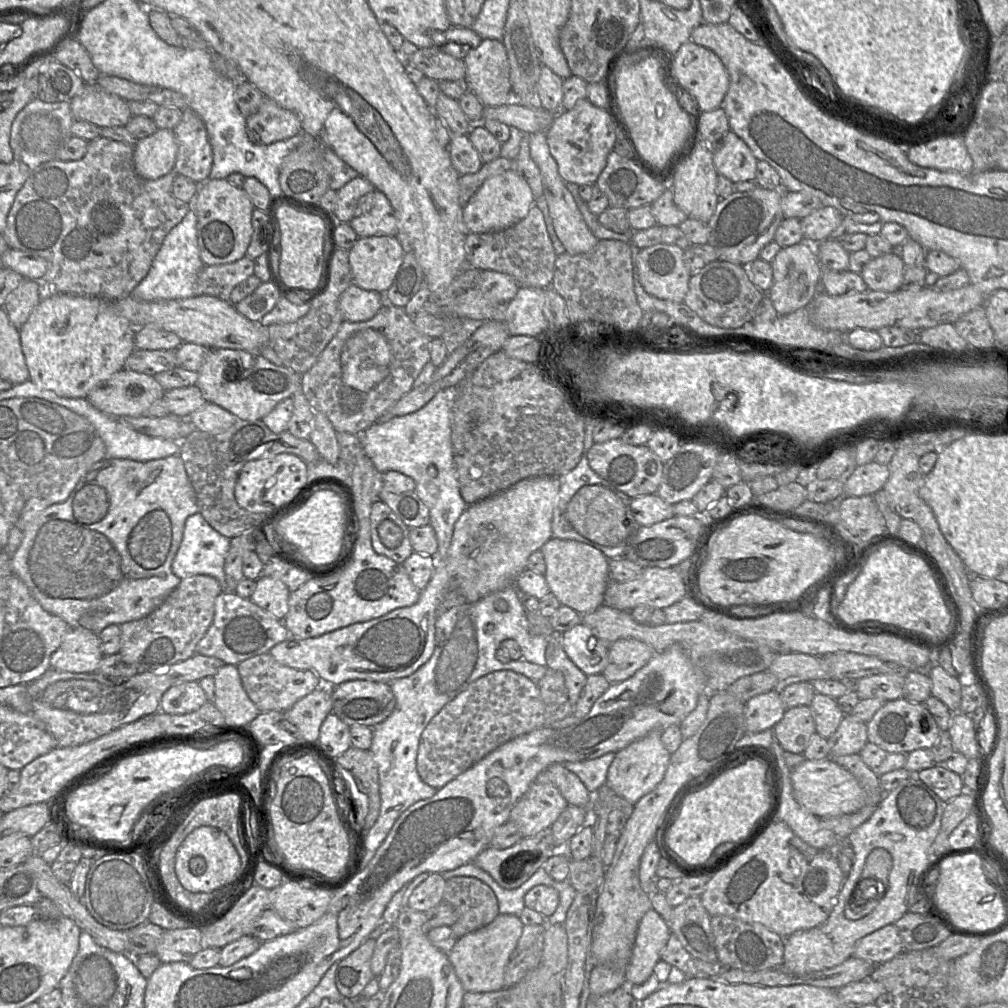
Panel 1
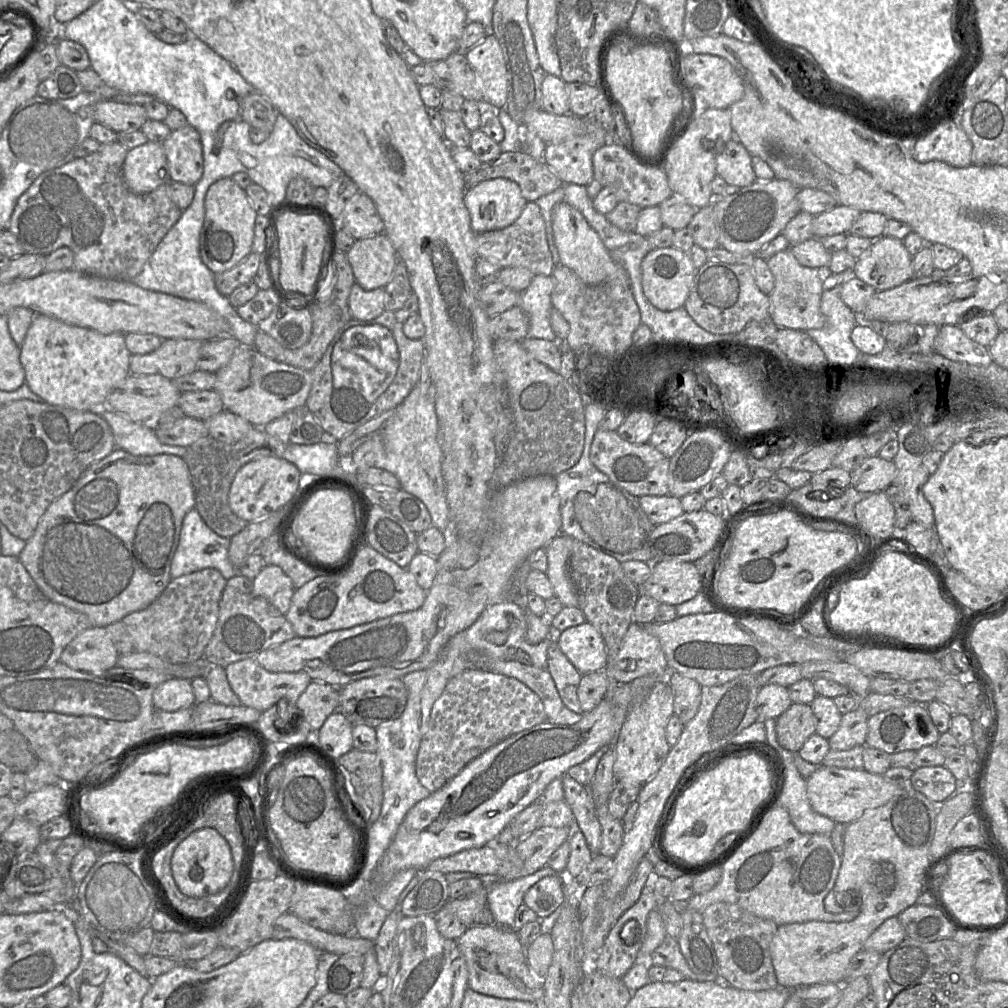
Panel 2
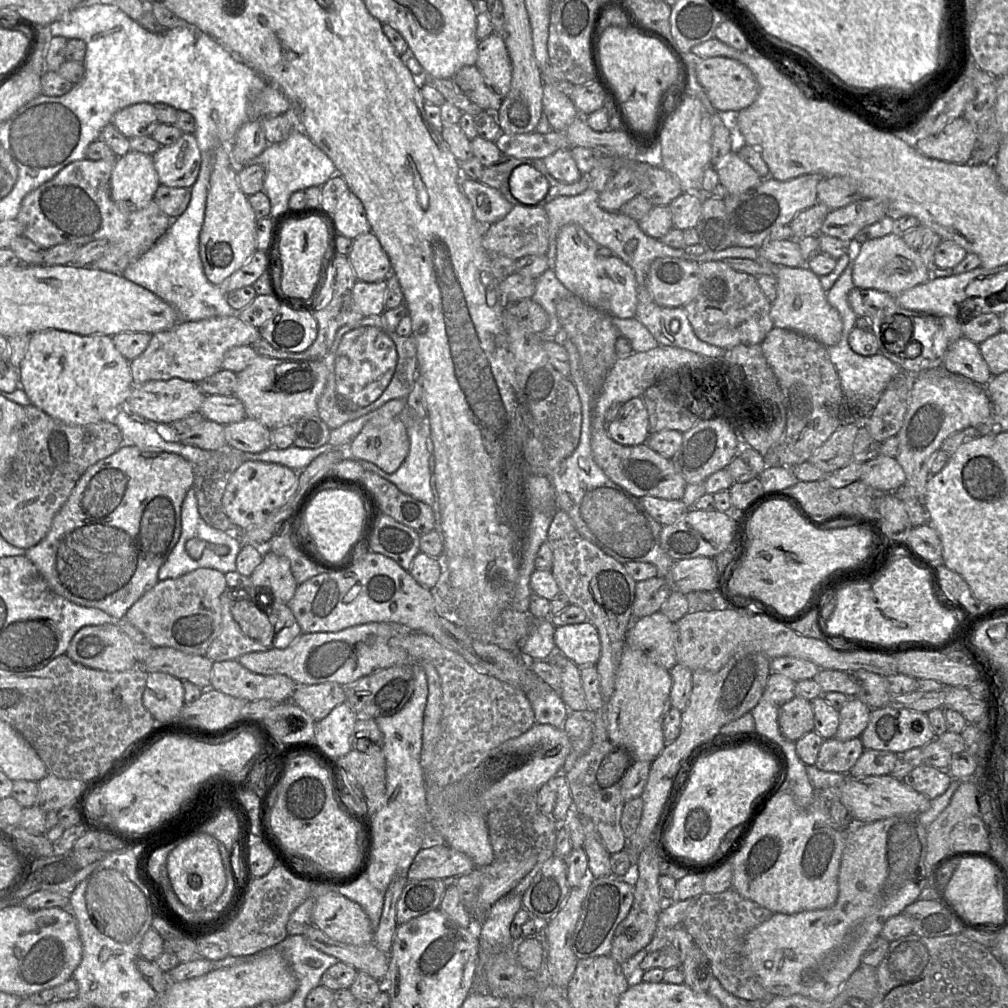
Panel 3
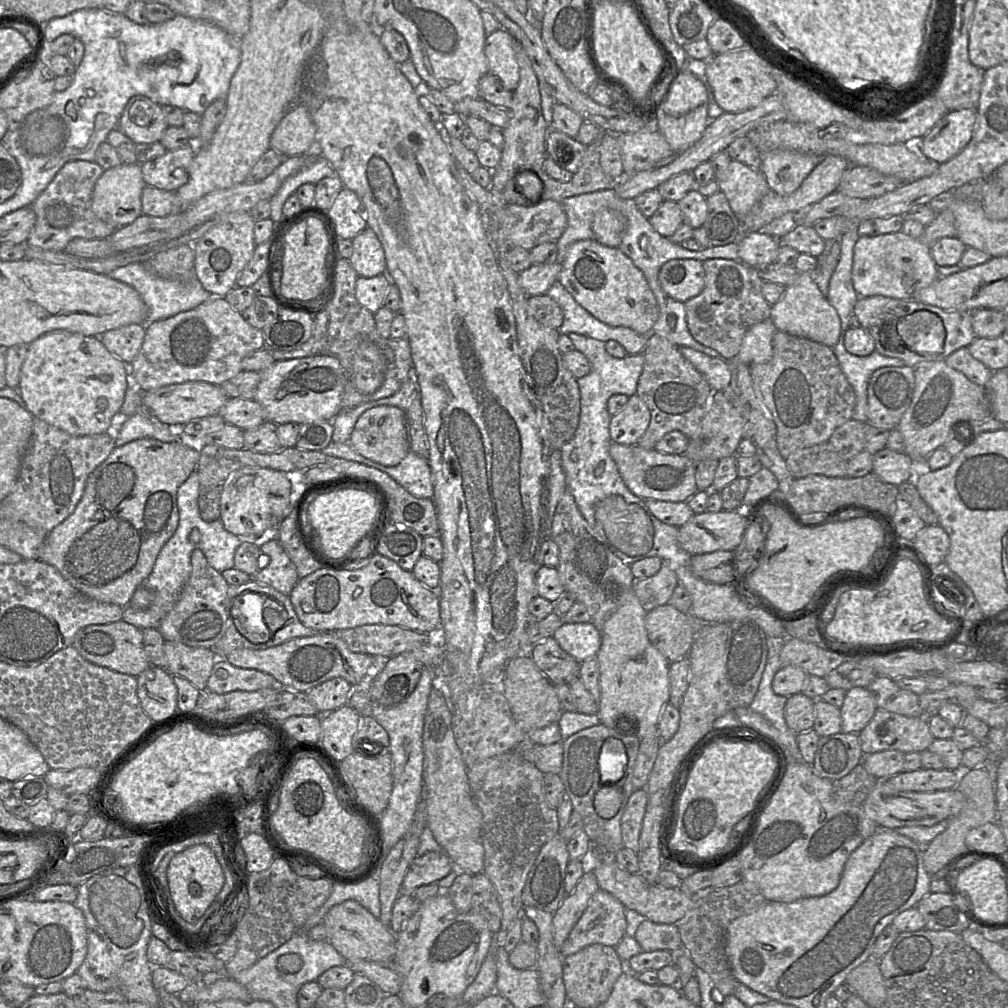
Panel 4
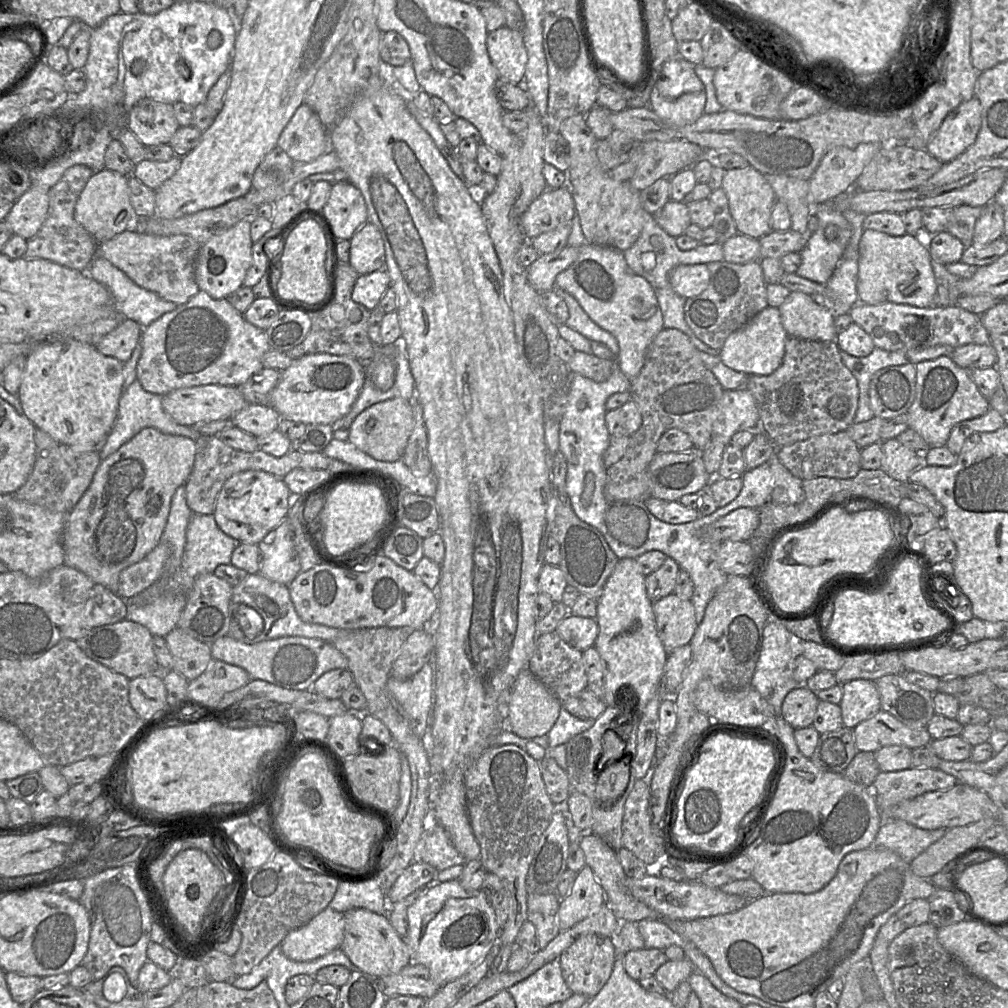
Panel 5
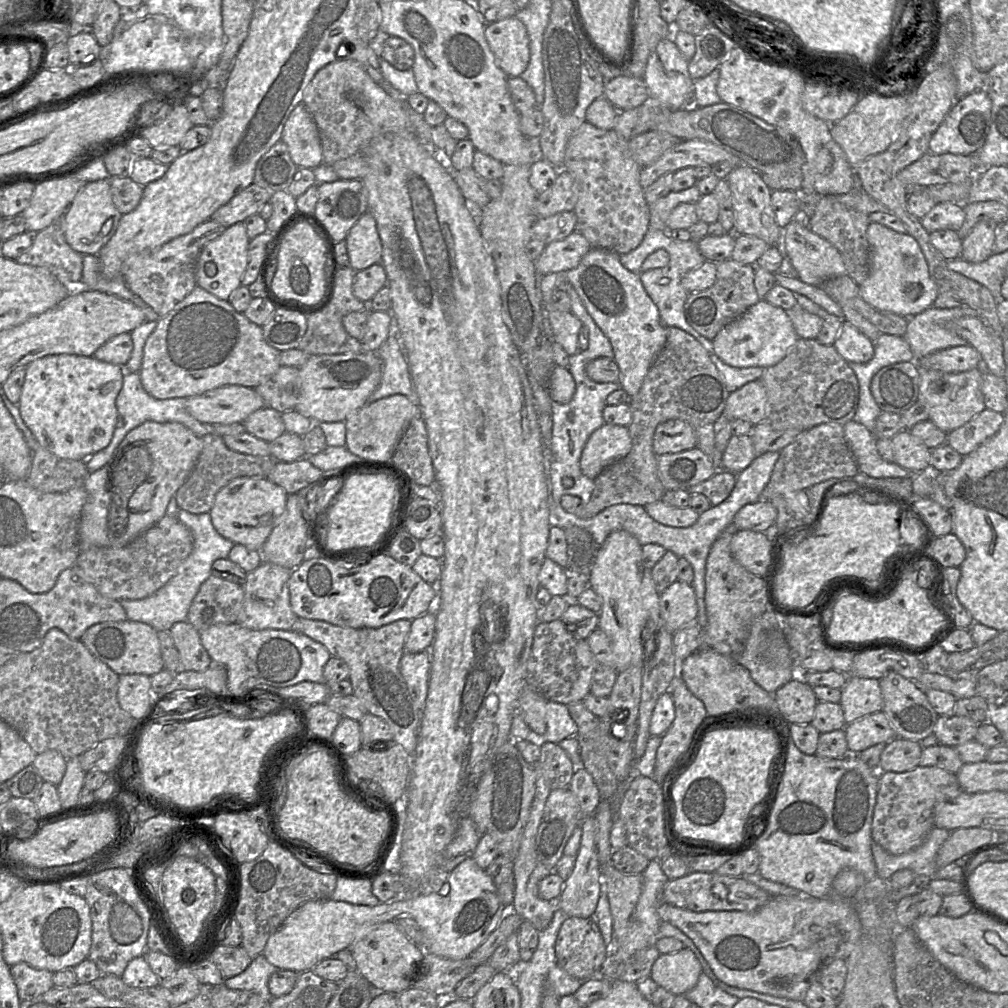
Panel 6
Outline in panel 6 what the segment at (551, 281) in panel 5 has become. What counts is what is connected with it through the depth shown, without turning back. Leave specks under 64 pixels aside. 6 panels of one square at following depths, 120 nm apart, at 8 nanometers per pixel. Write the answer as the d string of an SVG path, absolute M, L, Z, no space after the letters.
M575 230L564 239L553 241L546 246L534 262L535 271L544 276L574 269L591 249L588 240Z

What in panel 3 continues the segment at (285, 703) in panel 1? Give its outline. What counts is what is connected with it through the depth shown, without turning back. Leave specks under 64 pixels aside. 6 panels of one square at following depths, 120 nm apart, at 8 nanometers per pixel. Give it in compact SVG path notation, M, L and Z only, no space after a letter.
M238 660L214 662L211 688L247 701L267 699L273 702L291 701L297 684L281 675L260 675L242 666Z

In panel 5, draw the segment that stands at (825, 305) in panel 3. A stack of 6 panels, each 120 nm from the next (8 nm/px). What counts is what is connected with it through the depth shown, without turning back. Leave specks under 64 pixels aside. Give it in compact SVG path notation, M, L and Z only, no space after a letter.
M790 292L778 307L782 325L789 337L813 341L835 341L837 334L831 310L802 292Z

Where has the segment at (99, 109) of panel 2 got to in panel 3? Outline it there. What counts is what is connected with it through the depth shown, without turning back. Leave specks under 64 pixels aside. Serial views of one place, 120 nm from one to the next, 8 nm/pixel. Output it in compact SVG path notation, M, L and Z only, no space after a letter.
M147 102L127 106L114 114L111 119L114 125L127 139L140 136L151 136L159 124L153 104Z

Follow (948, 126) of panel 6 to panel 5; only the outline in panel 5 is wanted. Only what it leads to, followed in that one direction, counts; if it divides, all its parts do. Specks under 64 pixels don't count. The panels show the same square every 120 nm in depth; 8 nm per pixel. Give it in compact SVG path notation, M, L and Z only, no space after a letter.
M974 96L944 118L925 150L941 163L949 162L975 142L980 126L981 105Z

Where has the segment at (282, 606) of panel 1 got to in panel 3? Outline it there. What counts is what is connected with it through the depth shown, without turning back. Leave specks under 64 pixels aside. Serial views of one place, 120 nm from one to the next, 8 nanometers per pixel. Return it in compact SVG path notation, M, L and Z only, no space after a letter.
M264 550L262 563L250 577L253 586L266 586L271 589L271 593L256 592L255 597L269 596L268 603L272 607L276 603L289 604L298 587L289 560L268 550Z

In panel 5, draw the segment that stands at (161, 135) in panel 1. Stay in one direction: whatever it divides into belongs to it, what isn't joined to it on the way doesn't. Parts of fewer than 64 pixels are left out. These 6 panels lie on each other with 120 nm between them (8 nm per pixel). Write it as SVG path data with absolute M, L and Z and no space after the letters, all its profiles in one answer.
M106 168L94 172L76 202L74 217L97 242L110 240L134 227L138 219L130 202L128 176Z

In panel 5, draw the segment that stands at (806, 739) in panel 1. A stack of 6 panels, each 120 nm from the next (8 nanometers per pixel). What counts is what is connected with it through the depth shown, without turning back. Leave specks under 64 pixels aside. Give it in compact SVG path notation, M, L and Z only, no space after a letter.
M800 684L785 697L782 716L794 729L812 726L819 701L817 693Z

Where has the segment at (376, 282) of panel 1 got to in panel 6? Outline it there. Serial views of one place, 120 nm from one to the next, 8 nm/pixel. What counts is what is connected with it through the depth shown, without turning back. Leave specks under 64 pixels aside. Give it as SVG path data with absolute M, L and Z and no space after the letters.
M367 211L350 228L346 236L350 267L364 270L382 261L382 243L373 215Z

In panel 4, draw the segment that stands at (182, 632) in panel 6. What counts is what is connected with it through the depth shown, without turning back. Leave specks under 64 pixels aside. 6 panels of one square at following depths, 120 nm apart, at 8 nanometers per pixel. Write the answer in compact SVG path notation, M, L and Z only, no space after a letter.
M165 641L167 671L187 679L199 691L204 691L218 656L213 649L191 647L176 641Z

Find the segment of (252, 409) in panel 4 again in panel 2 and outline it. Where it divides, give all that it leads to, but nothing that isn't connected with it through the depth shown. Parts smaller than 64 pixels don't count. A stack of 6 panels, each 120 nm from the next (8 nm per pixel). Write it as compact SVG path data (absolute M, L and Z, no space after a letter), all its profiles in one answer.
M215 390L181 392L177 406L186 416L202 421L224 410L222 399Z

